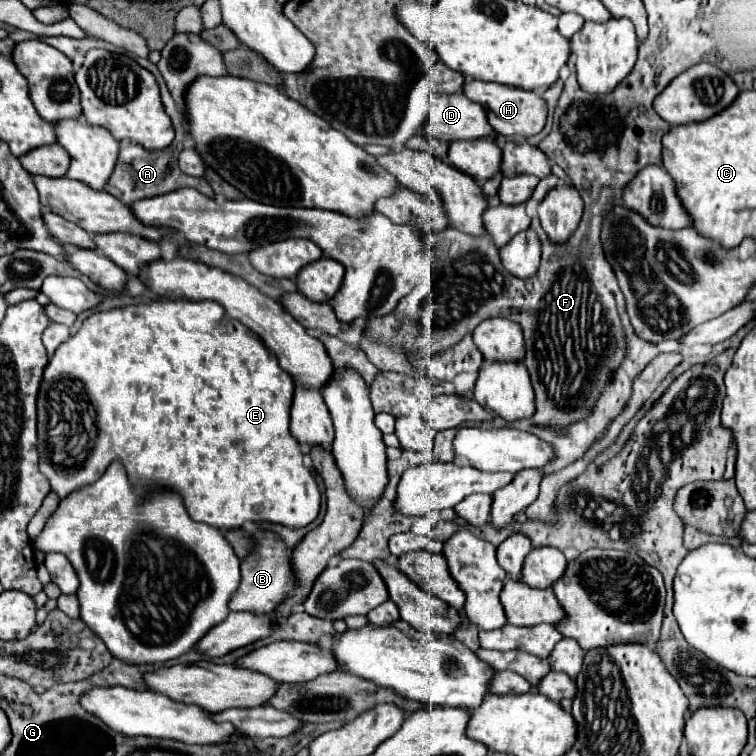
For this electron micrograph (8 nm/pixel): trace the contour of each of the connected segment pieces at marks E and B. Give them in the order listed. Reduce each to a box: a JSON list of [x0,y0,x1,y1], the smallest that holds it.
[[38,301,320,531],[230,533,294,613]]

